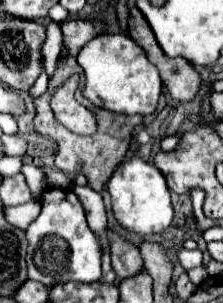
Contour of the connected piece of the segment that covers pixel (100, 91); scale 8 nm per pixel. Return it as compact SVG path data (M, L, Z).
M99 34L79 52L77 62L85 70L85 98L99 108L121 114L151 114L161 96L161 78L157 68L147 60L141 46L125 34Z

